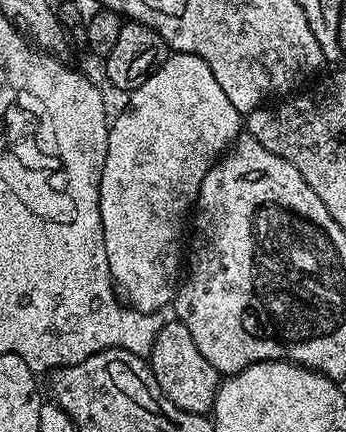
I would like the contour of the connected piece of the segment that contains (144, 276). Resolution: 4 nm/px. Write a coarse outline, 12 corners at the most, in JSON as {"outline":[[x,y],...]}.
{"outline":[[170,54],[112,120],[109,272],[164,312],[181,234],[243,131],[215,73]]}

